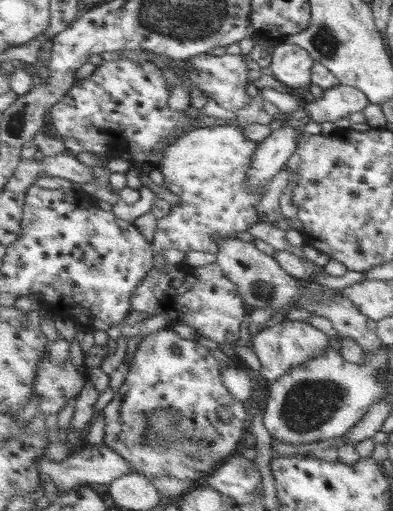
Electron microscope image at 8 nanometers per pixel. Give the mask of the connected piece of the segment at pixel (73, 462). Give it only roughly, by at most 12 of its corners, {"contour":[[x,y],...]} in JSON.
{"contour":[[105,442],[61,461],[36,459],[62,493],[110,485],[134,467]]}

